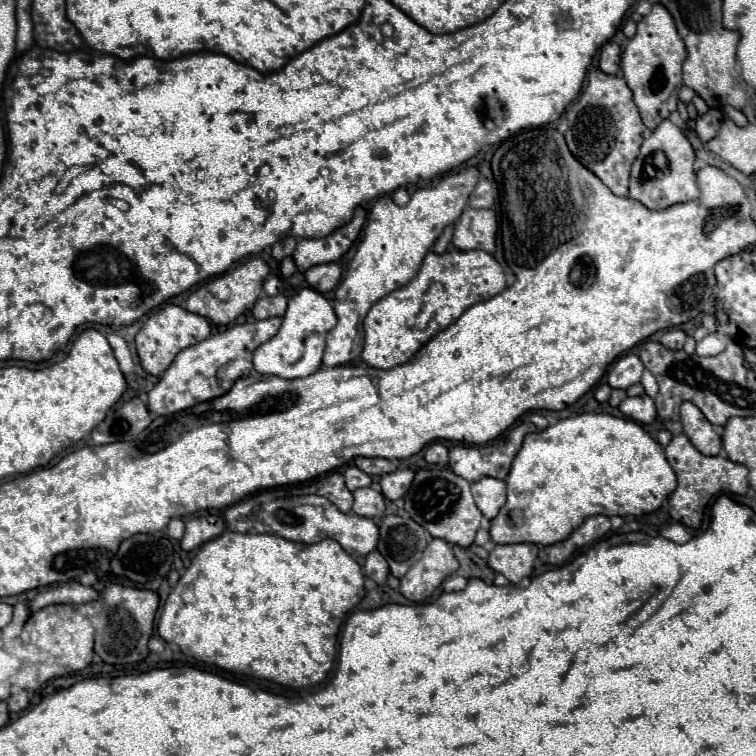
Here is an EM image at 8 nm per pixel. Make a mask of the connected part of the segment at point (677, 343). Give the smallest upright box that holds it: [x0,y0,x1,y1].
[660,329,686,349]

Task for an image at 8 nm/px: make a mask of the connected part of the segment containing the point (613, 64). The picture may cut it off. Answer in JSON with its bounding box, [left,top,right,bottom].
[600,41,620,73]

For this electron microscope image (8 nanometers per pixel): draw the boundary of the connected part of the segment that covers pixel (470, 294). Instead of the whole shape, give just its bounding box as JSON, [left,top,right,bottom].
[362,251,506,369]

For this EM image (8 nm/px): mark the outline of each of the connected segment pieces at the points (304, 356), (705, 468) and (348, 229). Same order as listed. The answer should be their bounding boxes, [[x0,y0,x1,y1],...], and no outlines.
[[254,289,336,379],[666,435,748,527],[294,209,366,271]]

